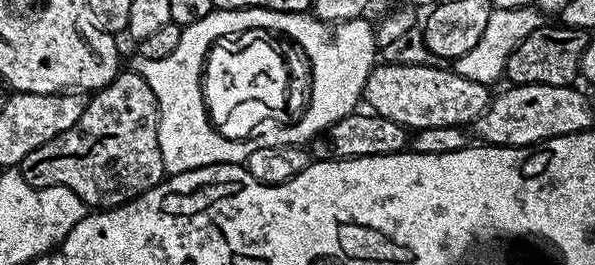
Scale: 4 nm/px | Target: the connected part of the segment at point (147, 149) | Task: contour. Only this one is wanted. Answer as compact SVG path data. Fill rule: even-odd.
M118 71L106 88L98 88L88 97L83 118L79 118L79 122L75 122L71 130L63 130L63 134L51 138L51 142L43 142L43 146L31 150L31 154L21 160L21 177L33 188L63 186L93 210L118 208L120 204L143 195L166 179L163 154L159 150L158 115L155 94L151 86L147 86L140 71Z

